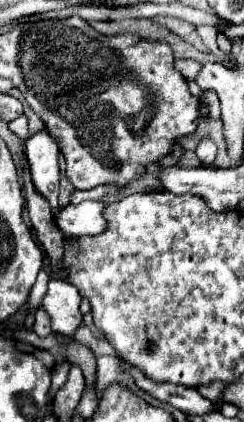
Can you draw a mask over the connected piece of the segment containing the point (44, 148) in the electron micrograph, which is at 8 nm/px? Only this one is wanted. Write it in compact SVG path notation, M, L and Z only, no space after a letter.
M45 130L33 134L25 142L25 156L29 162L29 172L31 172L31 182L37 188L41 196L47 198L47 202L53 208L53 214L61 210L57 204L57 194L59 194L59 146L53 140L53 136Z

